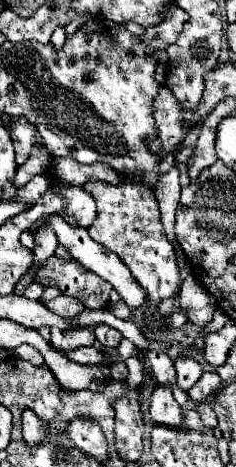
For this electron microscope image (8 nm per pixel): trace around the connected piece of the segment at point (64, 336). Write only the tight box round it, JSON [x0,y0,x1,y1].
[51,328,95,354]

